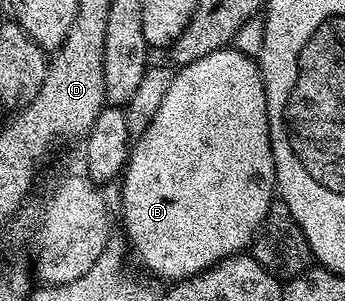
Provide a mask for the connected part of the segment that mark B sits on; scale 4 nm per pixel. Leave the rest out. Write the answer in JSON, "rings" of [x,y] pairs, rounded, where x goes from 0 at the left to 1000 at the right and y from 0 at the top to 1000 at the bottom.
{"rings":[[[652,163],[643,169],[623,169],[597,189],[586,189],[574,203],[562,203],[551,216],[519,226],[501,246],[493,269],[493,296],[481,296],[481,322],[470,322],[470,349],[458,349],[458,375],[446,375],[446,402],[435,402],[435,429],[423,429],[423,442],[412,442],[412,455],[391,465],[388,485],[380,492],[371,518],[371,551],[354,571],[354,611],[359,608],[359,754],[371,764],[371,794],[383,804],[383,821],[394,831],[394,847],[443,900],[438,910],[455,930],[478,934],[519,934],[528,927],[548,927],[554,914],[586,907],[603,887],[617,887],[626,874],[641,874],[649,860],[664,860],[672,847],[693,847],[728,811],[736,784],[751,771],[754,751],[765,744],[765,724],[777,718],[783,681],[803,658],[806,625],[800,618],[800,551],[794,548],[794,508],[783,482],[783,429],[777,425],[777,379],[771,375],[771,322],[765,319],[765,259],[754,252],[754,226],[745,199],[725,183],[707,183],[701,173],[681,163]]]}

